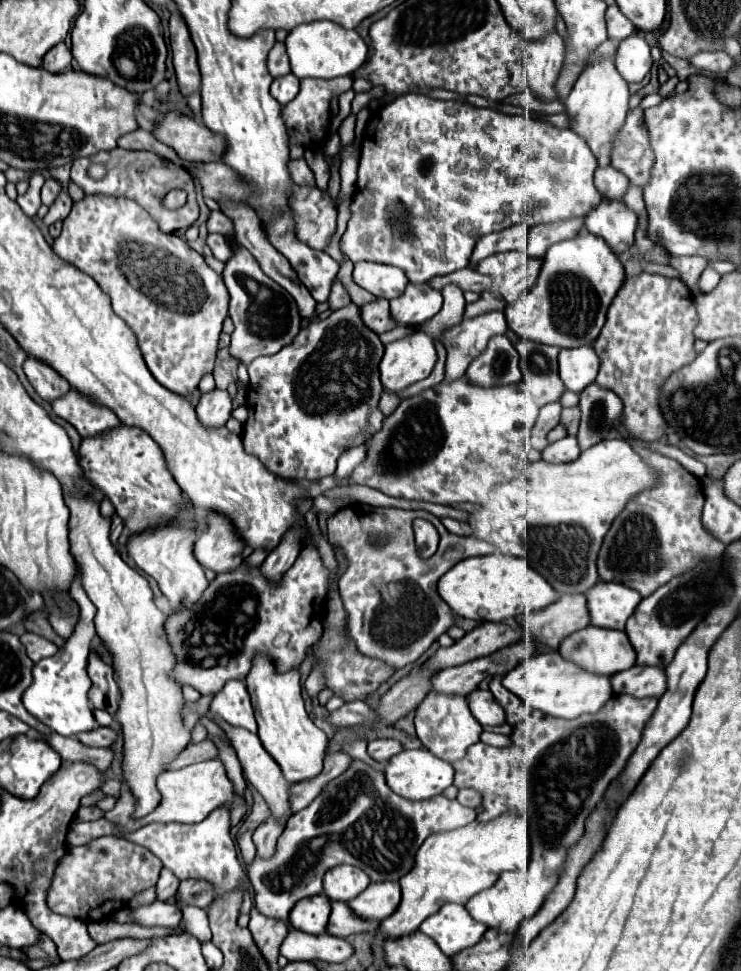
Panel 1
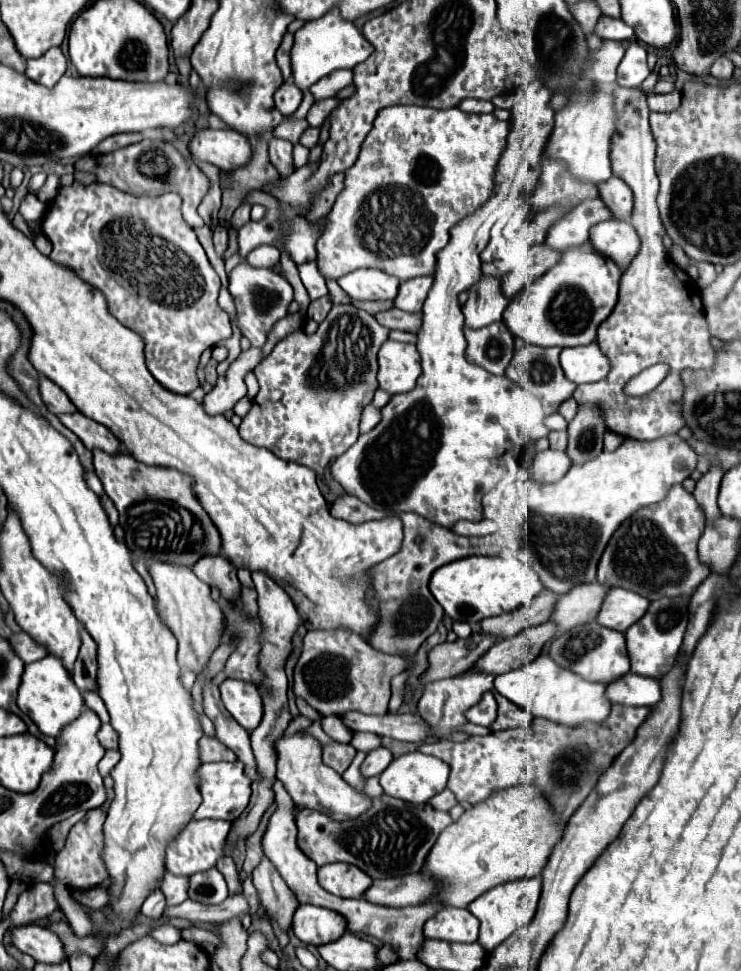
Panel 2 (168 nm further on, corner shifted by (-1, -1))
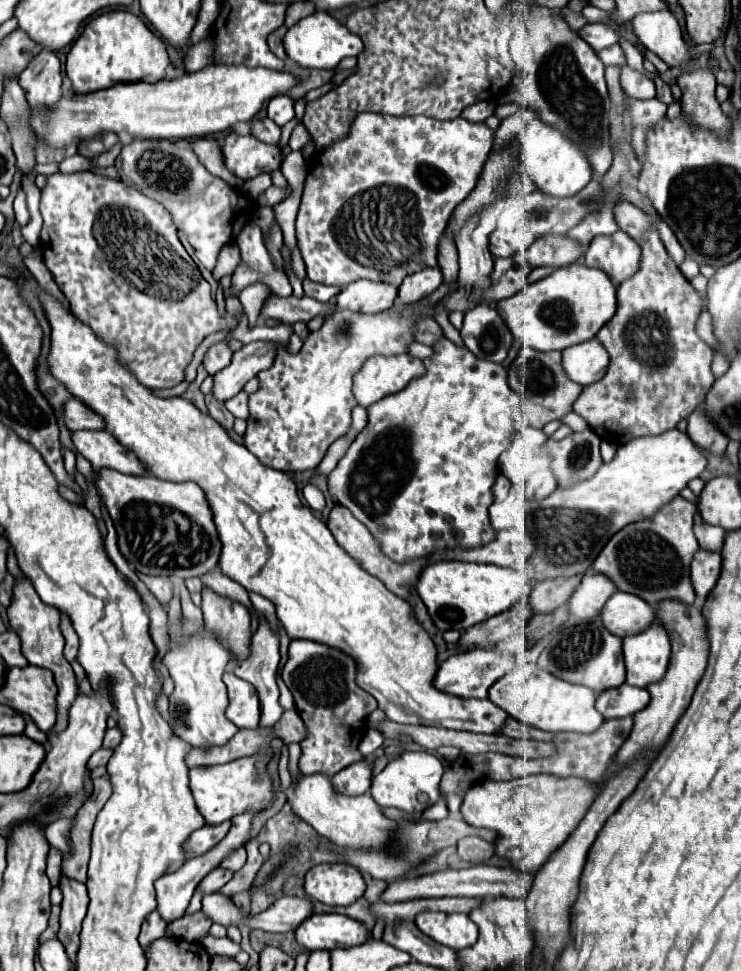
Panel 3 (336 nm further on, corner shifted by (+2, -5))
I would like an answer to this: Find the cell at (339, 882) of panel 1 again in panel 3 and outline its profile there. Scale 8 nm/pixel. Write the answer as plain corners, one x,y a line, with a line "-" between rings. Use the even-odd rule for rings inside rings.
343,862
319,864
305,874
307,896
329,906
349,906
365,894
363,874

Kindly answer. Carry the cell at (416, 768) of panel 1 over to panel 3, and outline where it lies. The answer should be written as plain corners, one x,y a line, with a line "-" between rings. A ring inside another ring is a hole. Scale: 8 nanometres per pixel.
405,752
399,758
391,760
383,772
373,778
371,796
379,806
393,806
409,814
421,814
427,806
439,800
439,782
443,776
441,760
431,752

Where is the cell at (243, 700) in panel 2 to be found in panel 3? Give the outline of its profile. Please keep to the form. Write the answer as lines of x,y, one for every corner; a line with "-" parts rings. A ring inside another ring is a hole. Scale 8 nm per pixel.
225,672
223,682
229,690
227,718
237,728
257,728
259,724
259,698
253,684
237,678
233,672

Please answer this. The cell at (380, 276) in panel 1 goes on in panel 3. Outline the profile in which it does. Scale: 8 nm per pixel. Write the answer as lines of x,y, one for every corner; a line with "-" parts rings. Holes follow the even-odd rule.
355,280
341,288
337,294
337,308
353,310
353,312
365,312
365,314
377,314
385,312
393,306
397,298
397,288
385,282
373,282
373,280

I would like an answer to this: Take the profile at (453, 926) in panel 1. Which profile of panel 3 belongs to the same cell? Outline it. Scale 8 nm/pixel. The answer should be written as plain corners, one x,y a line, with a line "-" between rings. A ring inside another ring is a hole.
423,912
415,918
415,924
423,934
453,950
463,950
477,942
477,926
467,914

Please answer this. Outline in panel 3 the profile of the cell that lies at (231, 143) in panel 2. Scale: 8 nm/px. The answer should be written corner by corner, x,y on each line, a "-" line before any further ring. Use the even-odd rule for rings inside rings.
229,132
221,140
221,154
225,166
231,174
249,180
263,172
273,172
281,166
281,156
277,146
267,146
255,136
237,136

